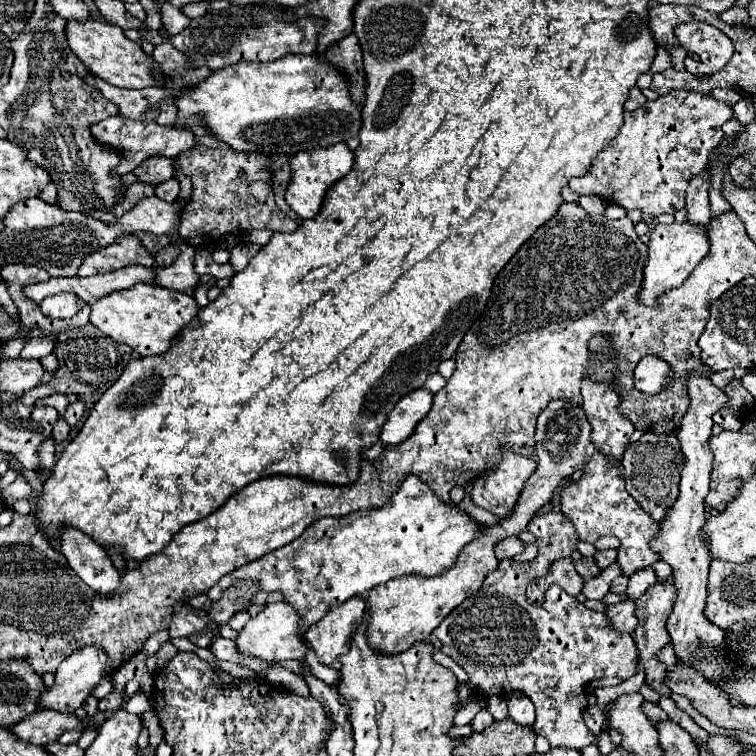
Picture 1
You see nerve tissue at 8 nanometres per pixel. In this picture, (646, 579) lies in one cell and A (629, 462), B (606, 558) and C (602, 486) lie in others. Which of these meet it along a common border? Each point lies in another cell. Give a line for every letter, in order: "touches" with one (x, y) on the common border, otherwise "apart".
A: apart
B: apart
C: touches (639, 570)

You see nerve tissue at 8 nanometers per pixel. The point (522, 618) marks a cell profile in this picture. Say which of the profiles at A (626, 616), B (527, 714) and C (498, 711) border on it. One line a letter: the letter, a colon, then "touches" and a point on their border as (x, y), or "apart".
A: touches (612, 627)
B: touches (529, 699)
C: touches (493, 695)

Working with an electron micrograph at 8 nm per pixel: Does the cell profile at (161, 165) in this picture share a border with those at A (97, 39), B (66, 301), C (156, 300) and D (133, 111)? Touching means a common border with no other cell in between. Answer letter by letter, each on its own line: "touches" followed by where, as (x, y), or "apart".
A: apart
B: apart
C: apart
D: apart

